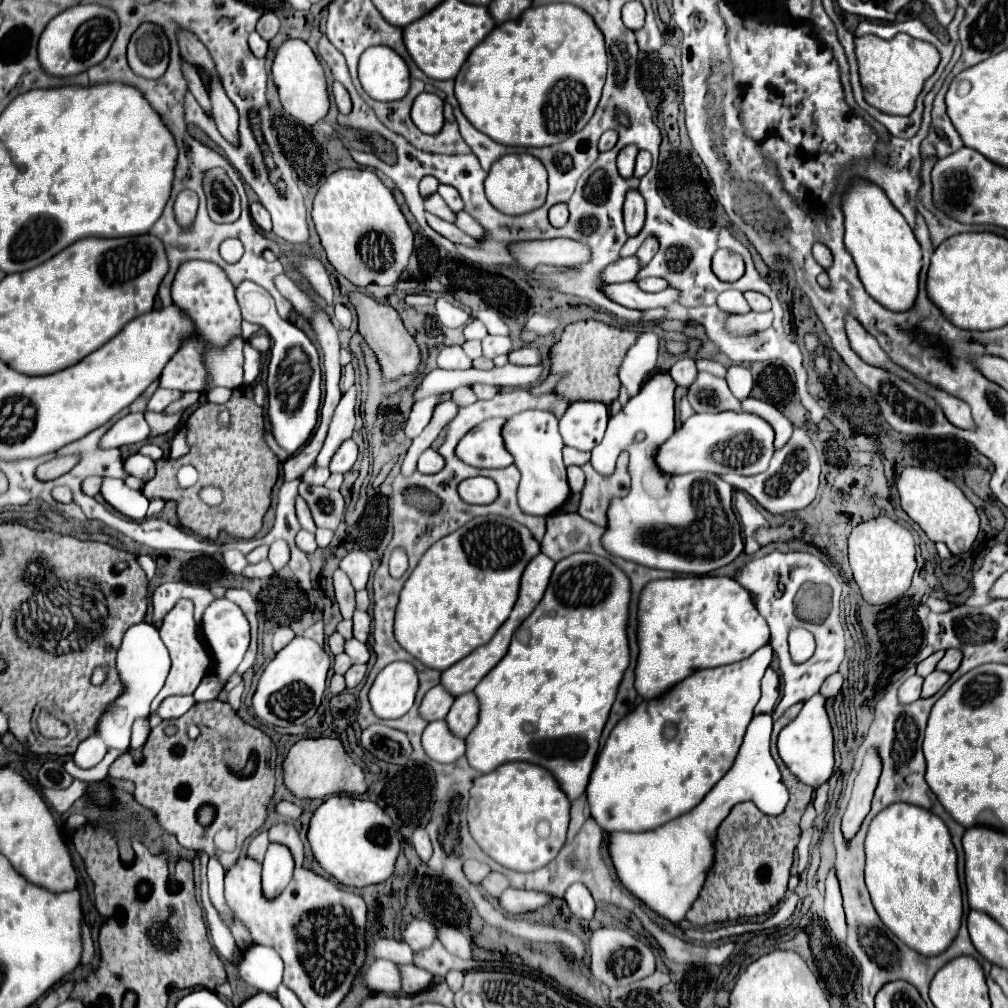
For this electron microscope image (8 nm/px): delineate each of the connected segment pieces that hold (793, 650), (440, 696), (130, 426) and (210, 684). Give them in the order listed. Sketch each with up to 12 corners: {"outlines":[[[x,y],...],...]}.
{"outlines":[[[790,628],[788,646],[794,662],[814,654],[814,636]],[[442,684],[426,692],[420,716],[428,722],[446,718],[454,696]],[[126,414],[100,440],[102,448],[144,442],[144,414]],[[208,674],[194,692],[196,702],[212,702],[222,692],[216,674]]]}

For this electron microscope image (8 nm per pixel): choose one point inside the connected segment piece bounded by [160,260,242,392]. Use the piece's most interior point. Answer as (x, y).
(201, 290)

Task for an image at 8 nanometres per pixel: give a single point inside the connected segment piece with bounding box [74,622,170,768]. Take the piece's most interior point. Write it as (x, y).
(142, 659)

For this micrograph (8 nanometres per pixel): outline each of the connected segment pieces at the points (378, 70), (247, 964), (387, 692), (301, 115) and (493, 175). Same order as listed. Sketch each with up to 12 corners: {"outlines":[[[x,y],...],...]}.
{"outlines":[[[370,46],[358,66],[362,88],[380,102],[402,100],[408,64]],[[250,946],[238,960],[240,978],[268,994],[282,982],[282,958]],[[388,664],[370,688],[378,718],[402,718],[414,704],[418,672]],[[304,40],[278,48],[272,76],[290,116],[328,114],[324,68]],[[506,154],[486,178],[486,198],[502,214],[546,202],[542,162]]]}

